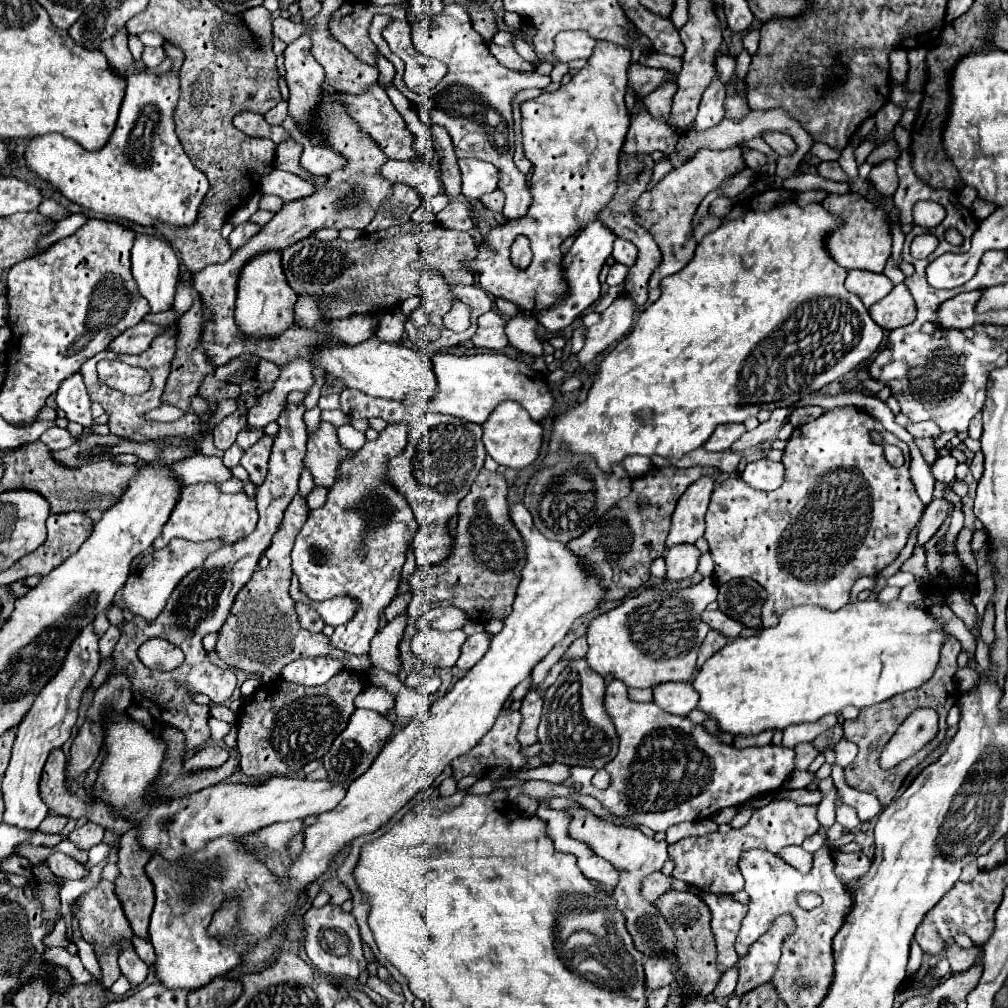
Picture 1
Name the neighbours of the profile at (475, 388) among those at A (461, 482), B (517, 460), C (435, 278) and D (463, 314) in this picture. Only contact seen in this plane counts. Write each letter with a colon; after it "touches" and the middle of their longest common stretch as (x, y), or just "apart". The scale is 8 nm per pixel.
A: touches (456, 417)
B: touches (515, 402)
C: touches (438, 352)
D: apart

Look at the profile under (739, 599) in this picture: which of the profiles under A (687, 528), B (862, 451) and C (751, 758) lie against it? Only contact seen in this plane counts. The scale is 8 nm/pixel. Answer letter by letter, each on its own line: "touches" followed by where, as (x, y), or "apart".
A: apart
B: touches (756, 583)
C: apart

